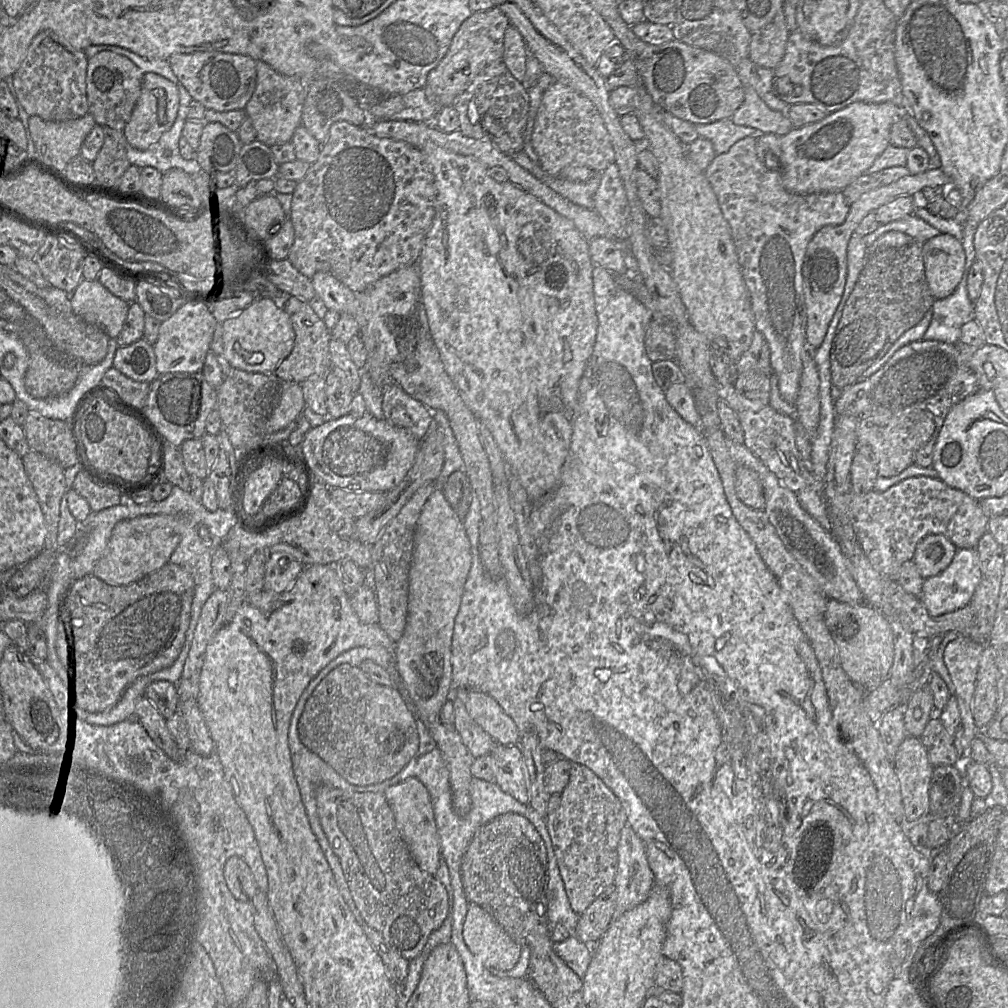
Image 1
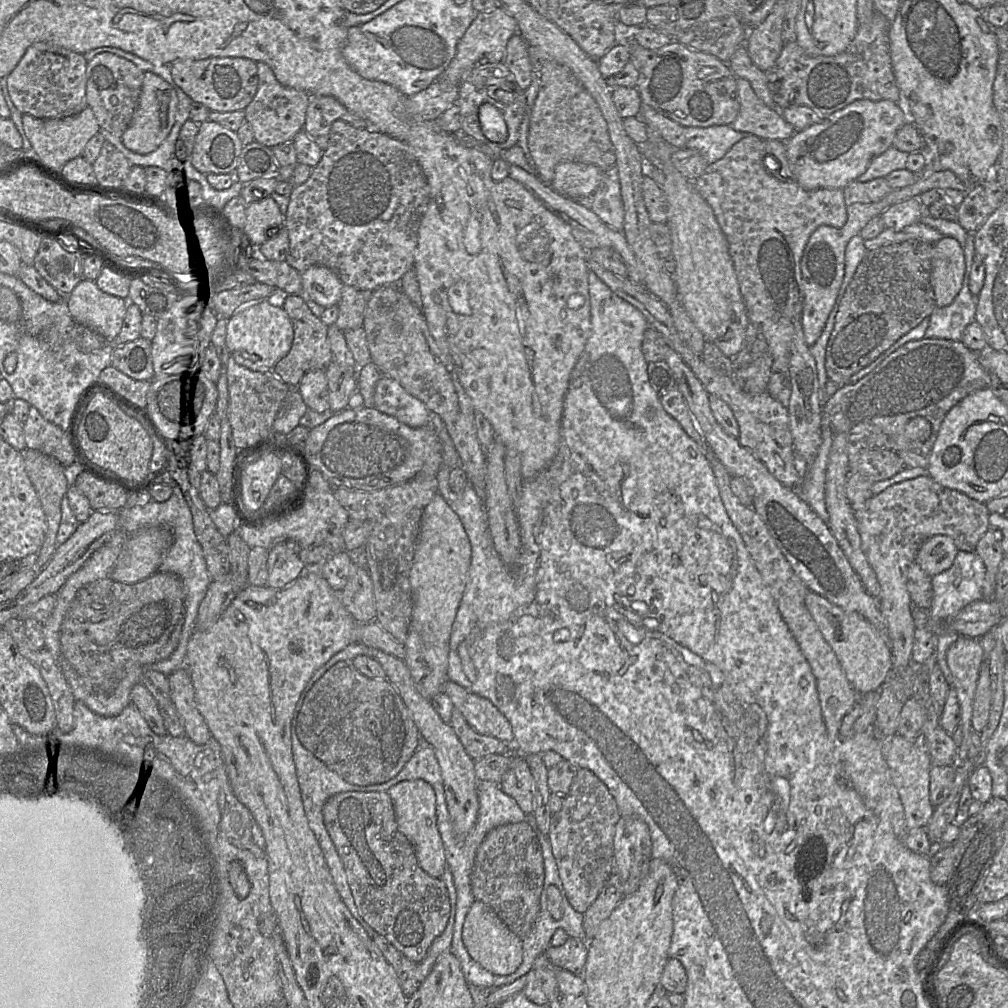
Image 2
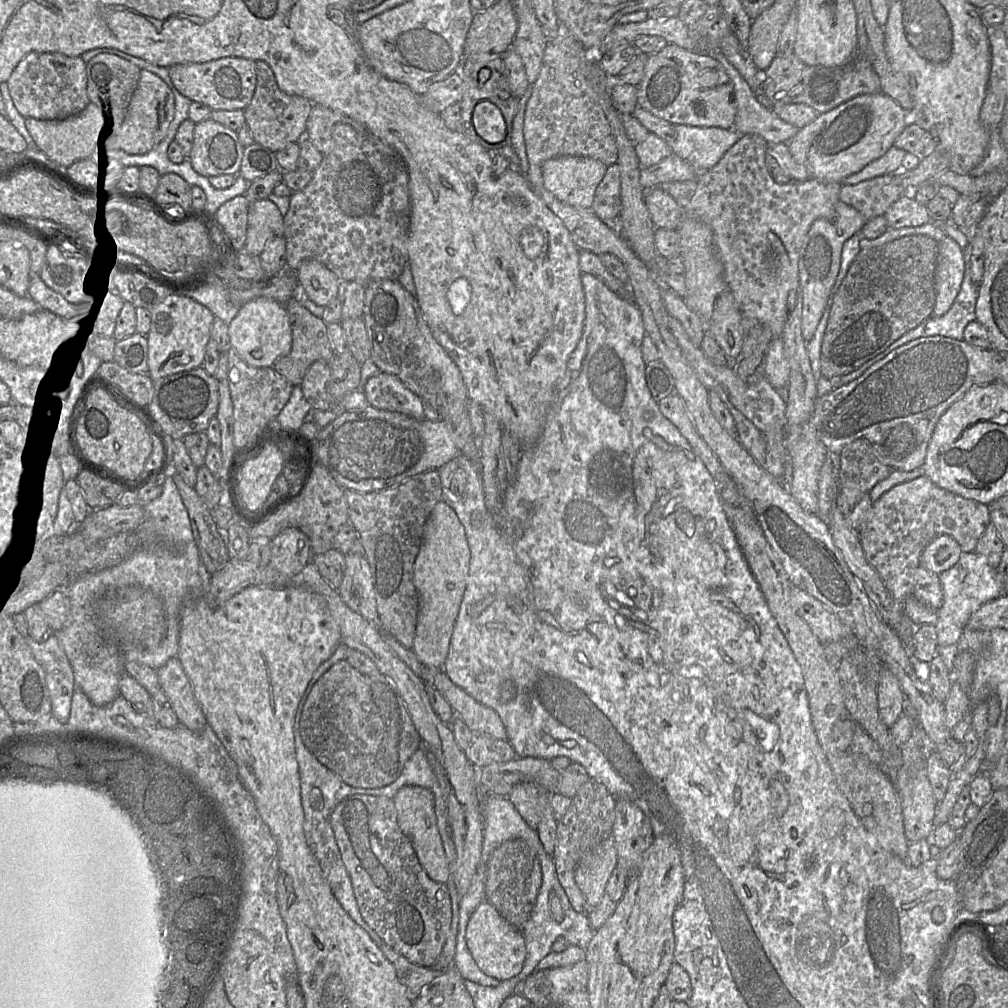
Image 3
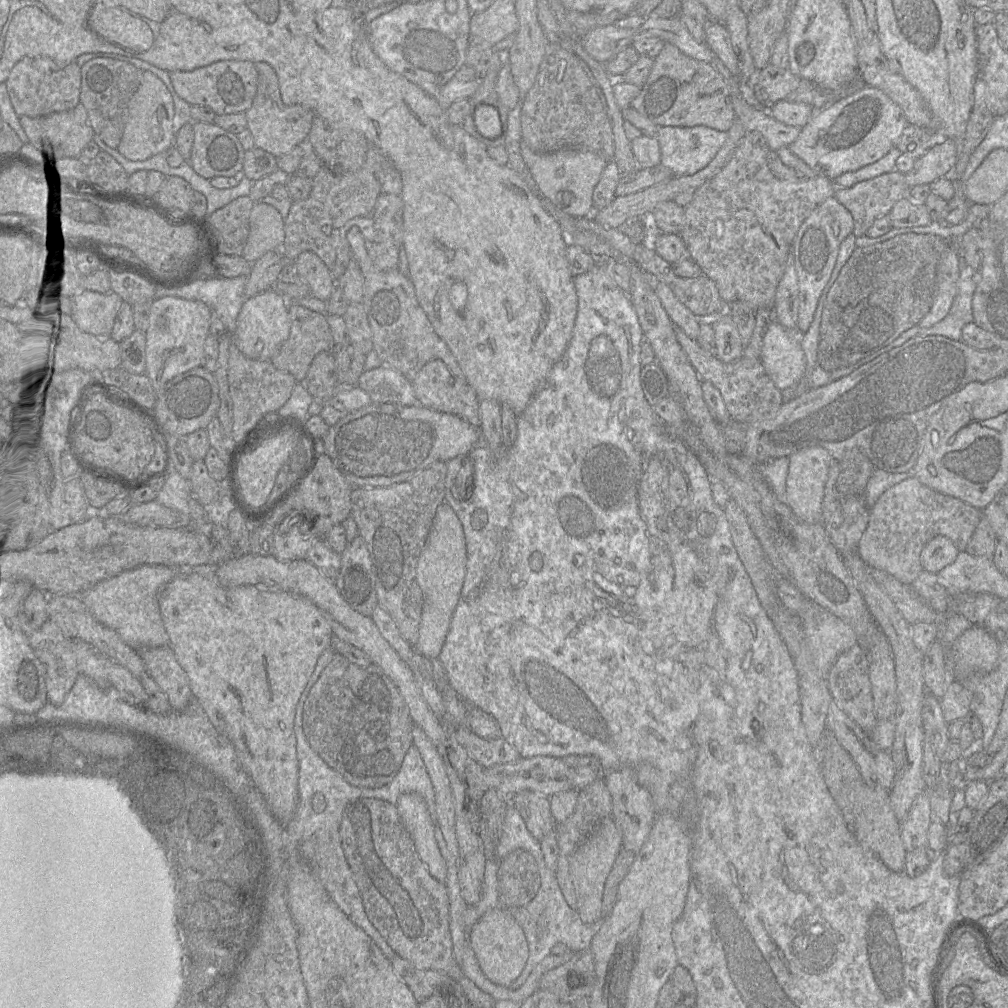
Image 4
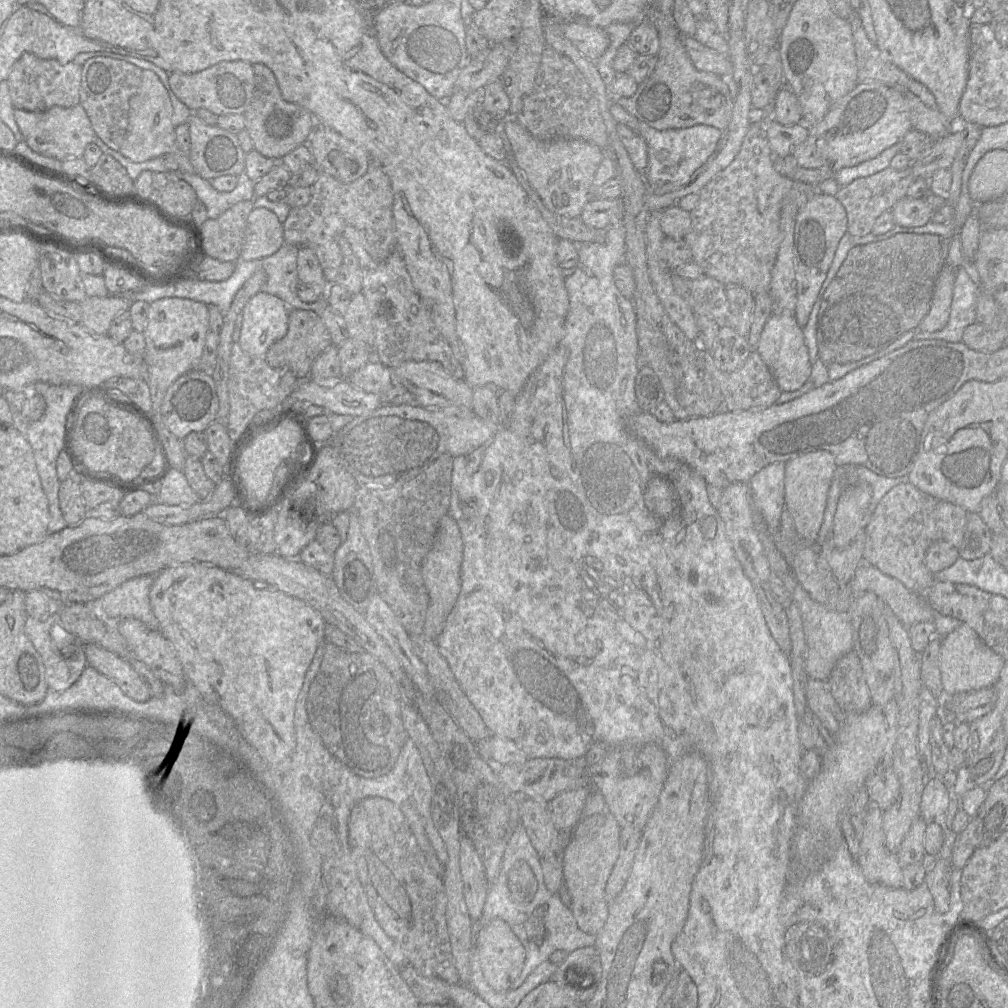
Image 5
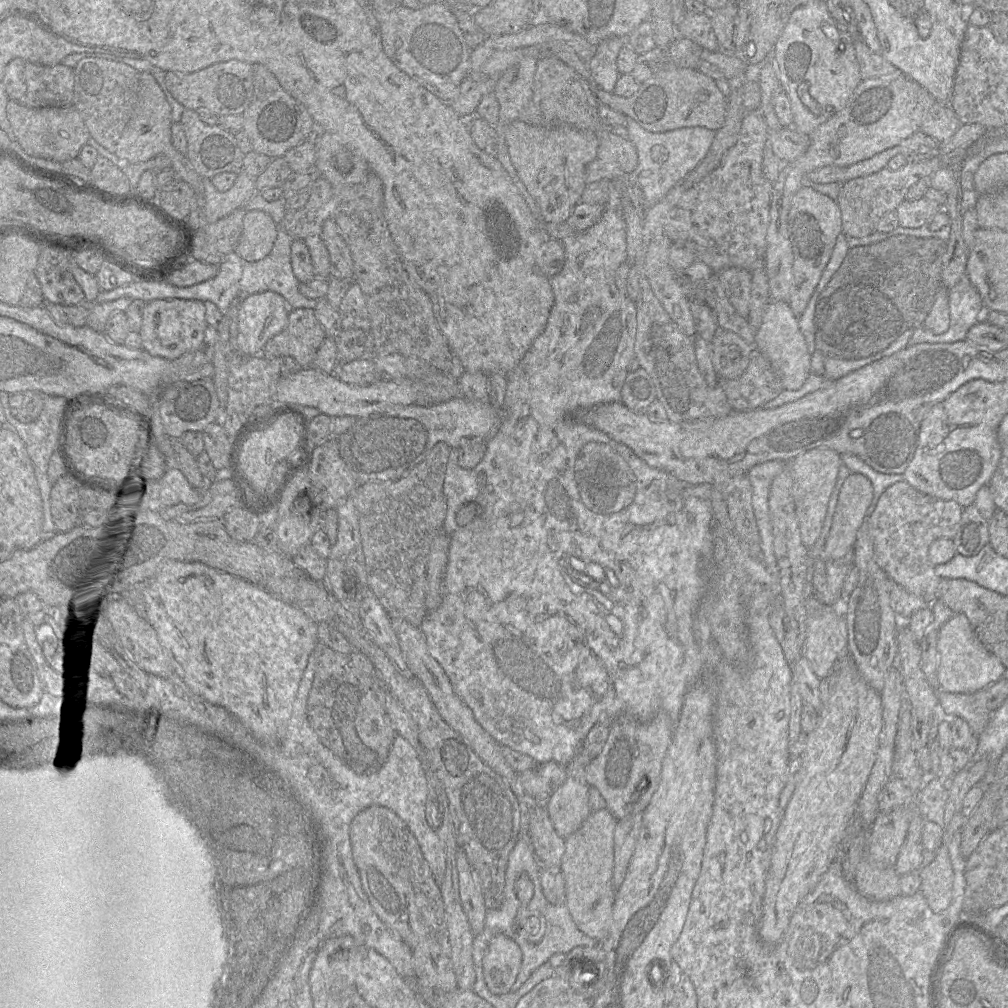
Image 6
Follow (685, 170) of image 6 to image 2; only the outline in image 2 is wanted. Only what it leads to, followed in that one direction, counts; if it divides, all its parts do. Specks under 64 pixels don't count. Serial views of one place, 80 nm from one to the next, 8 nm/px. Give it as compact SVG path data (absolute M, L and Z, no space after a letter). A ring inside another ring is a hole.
M730 125L684 127L685 148L698 151L712 164L721 159L738 141L749 134L734 130Z

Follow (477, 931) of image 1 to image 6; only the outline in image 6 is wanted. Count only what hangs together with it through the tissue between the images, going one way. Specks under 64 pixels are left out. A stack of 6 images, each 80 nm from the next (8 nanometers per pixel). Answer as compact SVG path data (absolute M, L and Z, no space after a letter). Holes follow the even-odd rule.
M504 934L495 935L483 958L483 975L489 990L495 995L510 992L522 963L519 945Z

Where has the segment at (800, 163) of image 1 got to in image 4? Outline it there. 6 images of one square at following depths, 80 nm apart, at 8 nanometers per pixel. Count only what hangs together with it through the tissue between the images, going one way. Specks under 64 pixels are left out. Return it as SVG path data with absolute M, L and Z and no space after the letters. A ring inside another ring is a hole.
M866 85L832 105L816 110L801 128L791 151L810 168L831 180L882 158L894 147L908 121L898 104L877 87Z

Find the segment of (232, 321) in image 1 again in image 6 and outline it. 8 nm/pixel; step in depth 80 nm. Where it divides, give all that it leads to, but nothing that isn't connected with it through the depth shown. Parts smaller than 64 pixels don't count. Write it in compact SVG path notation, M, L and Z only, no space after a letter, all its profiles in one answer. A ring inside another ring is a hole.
M273 291L244 298L237 314L237 348L247 355L260 354L267 341L285 329L290 311L286 300Z

